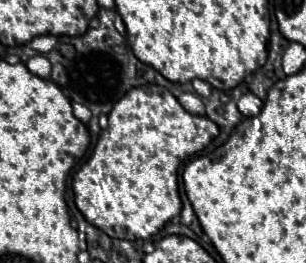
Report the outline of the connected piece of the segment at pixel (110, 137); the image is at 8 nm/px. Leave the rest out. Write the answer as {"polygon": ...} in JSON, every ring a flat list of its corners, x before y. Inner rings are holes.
{"polygon":[[145,85,131,89,111,109,109,127,101,133,89,161,75,173,73,191,77,209,91,225,109,233,109,237,147,239,155,235,169,219,181,213,181,197,177,183,179,167,191,155,205,149,217,135,219,127,209,117,187,113,165,87]]}

